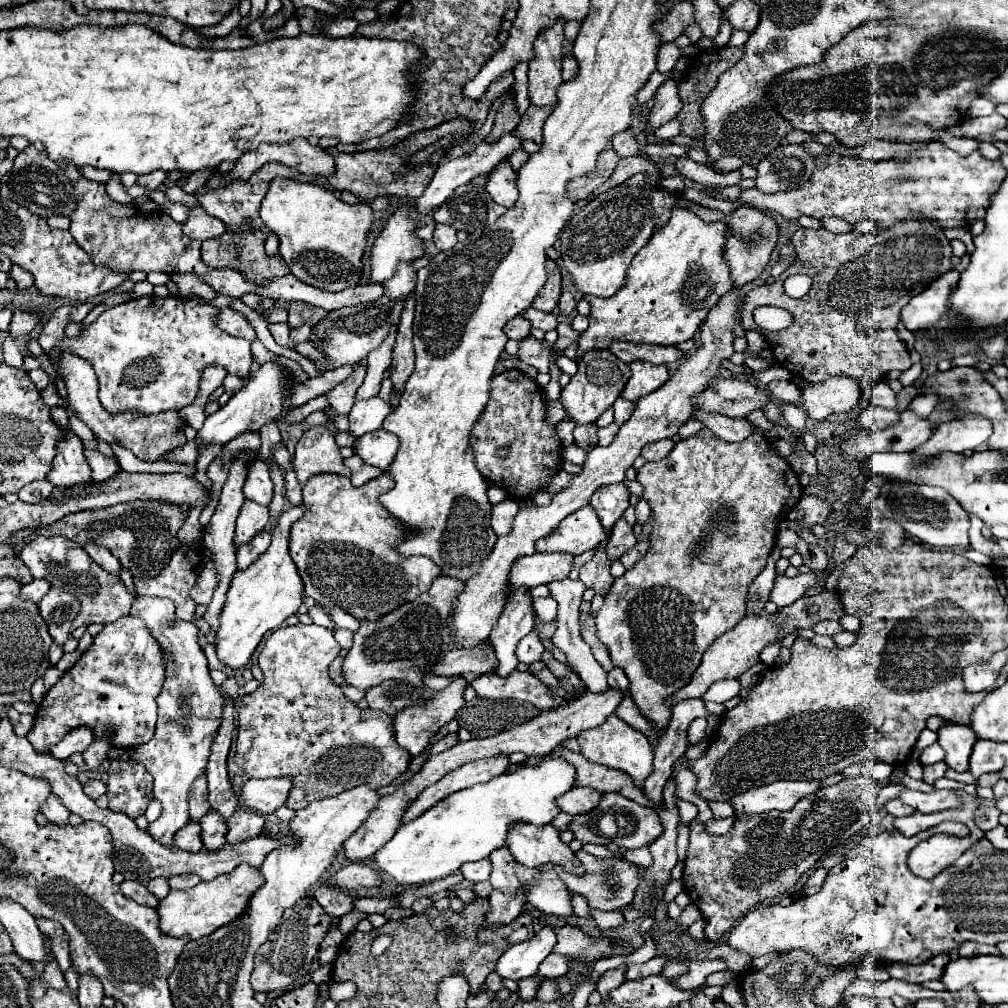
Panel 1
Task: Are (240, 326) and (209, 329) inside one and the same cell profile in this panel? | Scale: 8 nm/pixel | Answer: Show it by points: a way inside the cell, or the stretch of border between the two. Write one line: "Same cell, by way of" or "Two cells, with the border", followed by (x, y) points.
Two cells, with the border (221, 310), (218, 321), (221, 330), (239, 338), (246, 338), (252, 342)

